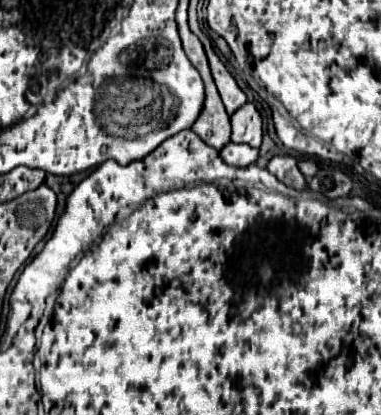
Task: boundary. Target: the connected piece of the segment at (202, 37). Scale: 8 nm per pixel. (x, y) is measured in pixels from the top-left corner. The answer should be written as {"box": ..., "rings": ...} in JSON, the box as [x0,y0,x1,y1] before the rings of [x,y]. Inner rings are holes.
{"box":[189,21,247,115],"rings":[[[189,21],[189,27],[191,27],[191,31],[199,37],[199,41],[201,41],[203,47],[205,47],[205,53],[207,53],[207,59],[209,59],[209,67],[211,67],[211,75],[213,75],[213,81],[215,81],[215,85],[217,85],[217,89],[219,89],[219,95],[221,95],[221,101],[223,101],[227,113],[229,113],[229,115],[235,113],[235,111],[247,101],[245,93],[239,89],[239,85],[237,85],[235,79],[231,77],[231,73],[225,69],[225,65],[221,63],[221,59],[219,59],[217,53],[213,51],[209,37],[199,29],[197,21]]]}

